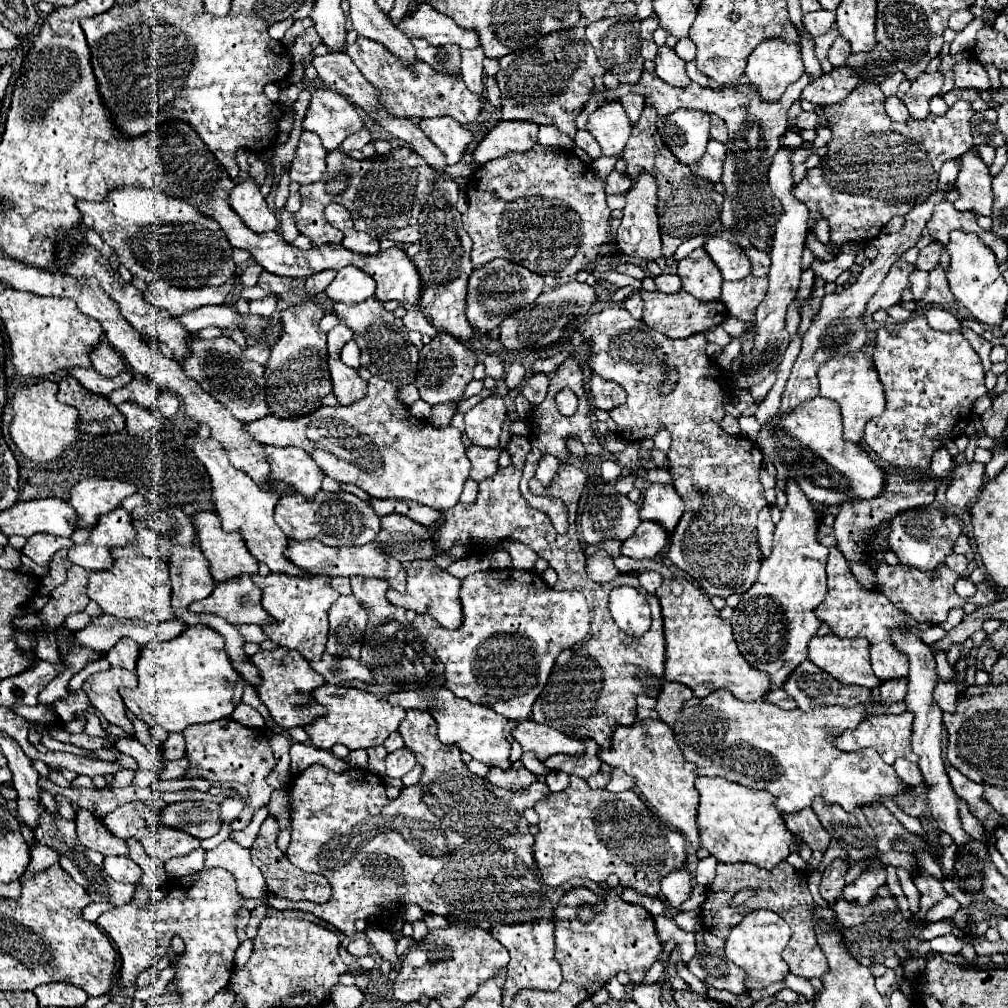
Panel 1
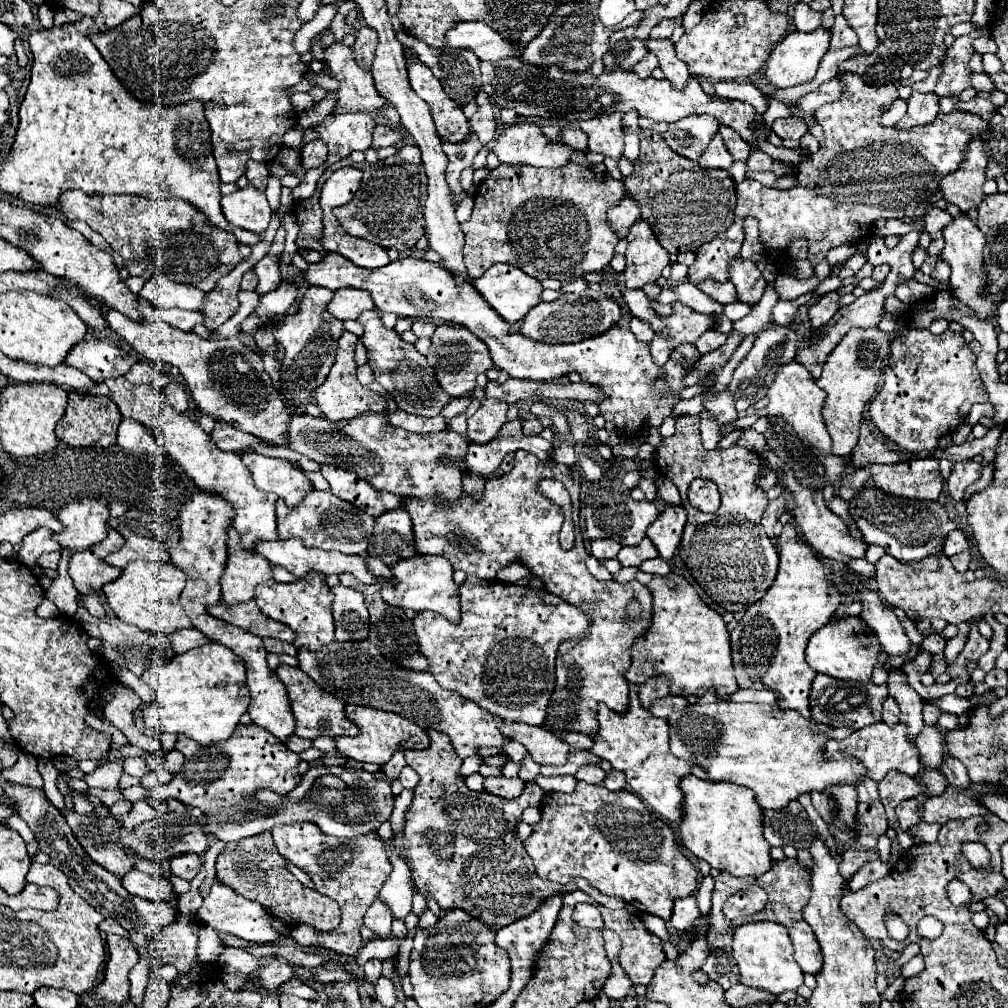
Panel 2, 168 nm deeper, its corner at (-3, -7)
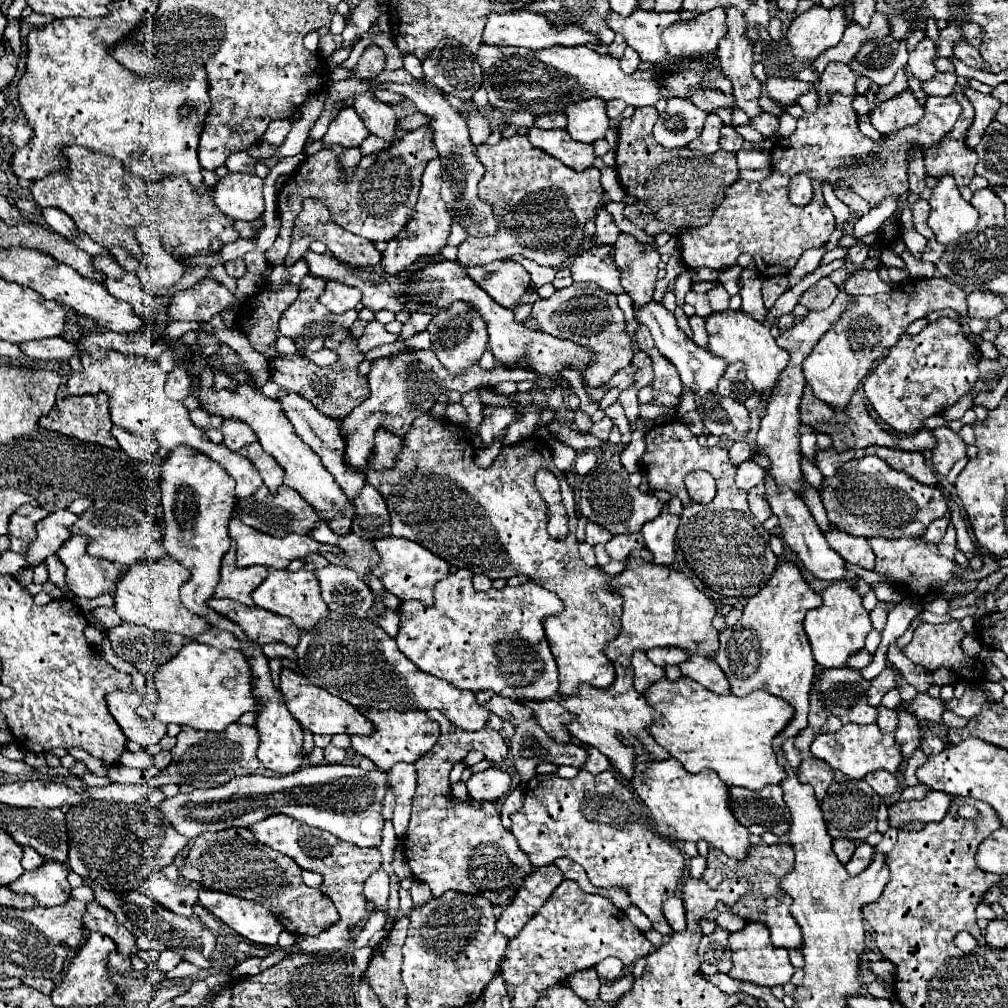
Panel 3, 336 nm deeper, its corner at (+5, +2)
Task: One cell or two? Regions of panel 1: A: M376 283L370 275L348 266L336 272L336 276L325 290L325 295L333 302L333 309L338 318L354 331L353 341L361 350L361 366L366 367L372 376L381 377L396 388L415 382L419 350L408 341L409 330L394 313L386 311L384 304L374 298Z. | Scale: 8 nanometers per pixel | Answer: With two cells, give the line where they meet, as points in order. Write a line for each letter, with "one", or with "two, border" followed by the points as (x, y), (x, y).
A: two, border (373, 297), (370, 296), (355, 304), (333, 302)

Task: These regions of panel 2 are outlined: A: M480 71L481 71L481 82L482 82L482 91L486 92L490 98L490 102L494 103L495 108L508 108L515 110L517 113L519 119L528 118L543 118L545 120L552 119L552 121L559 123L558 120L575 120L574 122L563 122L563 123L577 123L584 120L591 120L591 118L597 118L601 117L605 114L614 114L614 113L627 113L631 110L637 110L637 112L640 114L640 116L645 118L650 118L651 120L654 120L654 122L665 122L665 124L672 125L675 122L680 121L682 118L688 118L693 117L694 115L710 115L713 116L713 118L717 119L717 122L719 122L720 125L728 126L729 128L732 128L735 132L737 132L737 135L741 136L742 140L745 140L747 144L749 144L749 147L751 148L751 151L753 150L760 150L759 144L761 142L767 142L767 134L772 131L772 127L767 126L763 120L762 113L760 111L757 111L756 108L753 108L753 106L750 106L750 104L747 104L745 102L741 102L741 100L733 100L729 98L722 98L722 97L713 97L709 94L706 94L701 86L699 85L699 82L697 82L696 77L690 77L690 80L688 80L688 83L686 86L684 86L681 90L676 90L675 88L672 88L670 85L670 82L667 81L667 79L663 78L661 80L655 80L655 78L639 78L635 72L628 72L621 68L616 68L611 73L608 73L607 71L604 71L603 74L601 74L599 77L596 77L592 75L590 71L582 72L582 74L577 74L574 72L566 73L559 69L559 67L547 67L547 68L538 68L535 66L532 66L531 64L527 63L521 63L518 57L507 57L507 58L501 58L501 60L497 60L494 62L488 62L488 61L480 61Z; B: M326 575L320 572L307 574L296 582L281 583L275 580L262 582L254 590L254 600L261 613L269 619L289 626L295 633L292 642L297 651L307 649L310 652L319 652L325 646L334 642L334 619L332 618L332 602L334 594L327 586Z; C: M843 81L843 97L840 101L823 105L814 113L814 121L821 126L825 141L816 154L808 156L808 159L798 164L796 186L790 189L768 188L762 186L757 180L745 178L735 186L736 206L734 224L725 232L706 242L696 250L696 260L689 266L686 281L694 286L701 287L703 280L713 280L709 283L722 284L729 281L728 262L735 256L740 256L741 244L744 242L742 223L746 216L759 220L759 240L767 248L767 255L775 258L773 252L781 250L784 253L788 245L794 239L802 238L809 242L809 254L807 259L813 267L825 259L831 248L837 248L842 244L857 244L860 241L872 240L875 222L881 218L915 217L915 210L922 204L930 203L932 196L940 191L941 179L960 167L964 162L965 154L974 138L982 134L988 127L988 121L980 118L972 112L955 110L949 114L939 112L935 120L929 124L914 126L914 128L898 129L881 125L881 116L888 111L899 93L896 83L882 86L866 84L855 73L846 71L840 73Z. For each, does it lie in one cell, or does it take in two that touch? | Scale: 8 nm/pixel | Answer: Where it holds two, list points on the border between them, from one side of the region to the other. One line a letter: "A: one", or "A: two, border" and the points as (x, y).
A: one
B: one
C: one

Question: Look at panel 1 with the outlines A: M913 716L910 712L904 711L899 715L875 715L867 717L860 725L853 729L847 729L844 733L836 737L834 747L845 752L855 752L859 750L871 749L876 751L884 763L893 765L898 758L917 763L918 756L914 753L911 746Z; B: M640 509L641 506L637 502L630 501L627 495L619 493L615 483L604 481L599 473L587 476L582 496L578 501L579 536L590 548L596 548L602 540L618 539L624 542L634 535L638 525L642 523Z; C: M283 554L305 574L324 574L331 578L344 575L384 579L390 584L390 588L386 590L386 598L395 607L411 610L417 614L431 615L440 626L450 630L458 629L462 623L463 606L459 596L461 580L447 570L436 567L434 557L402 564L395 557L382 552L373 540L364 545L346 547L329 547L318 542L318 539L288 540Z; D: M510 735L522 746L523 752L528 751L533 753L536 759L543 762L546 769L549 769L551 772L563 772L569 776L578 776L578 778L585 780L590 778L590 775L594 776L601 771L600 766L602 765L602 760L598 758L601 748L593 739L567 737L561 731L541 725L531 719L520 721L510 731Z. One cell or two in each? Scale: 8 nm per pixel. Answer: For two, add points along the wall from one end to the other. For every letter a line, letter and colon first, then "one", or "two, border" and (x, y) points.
A: one
B: one
C: two, border (403, 564), (406, 574), (405, 589), (398, 591), (395, 588), (390, 588)
D: two, border (581, 739), (584, 750), (580, 754), (553, 754), (542, 761)

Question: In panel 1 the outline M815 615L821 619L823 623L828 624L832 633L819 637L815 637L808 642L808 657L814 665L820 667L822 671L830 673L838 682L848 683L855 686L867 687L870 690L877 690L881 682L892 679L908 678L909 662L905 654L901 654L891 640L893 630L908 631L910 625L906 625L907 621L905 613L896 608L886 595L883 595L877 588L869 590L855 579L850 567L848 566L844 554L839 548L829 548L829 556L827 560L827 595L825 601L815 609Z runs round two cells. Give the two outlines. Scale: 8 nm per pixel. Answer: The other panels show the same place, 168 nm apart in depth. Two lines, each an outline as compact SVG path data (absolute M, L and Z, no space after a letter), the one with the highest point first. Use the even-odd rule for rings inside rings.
M829 548L829 556L827 560L827 595L825 601L815 609L815 615L821 619L823 623L828 624L831 632L841 639L852 638L865 638L870 643L869 653L871 655L871 666L873 672L881 682L892 679L908 678L909 662L905 654L901 654L891 640L893 630L908 631L911 629L910 625L906 625L904 620L907 621L905 613L896 608L886 595L883 595L877 588L869 590L864 587L855 579L850 567L848 566L844 554L839 551L839 548Z
M833 633L823 637L816 635L808 642L807 649L809 660L822 671L830 673L838 682L867 687L870 690L877 690L881 685L881 679L874 675L869 653L870 643L865 638L841 639Z

